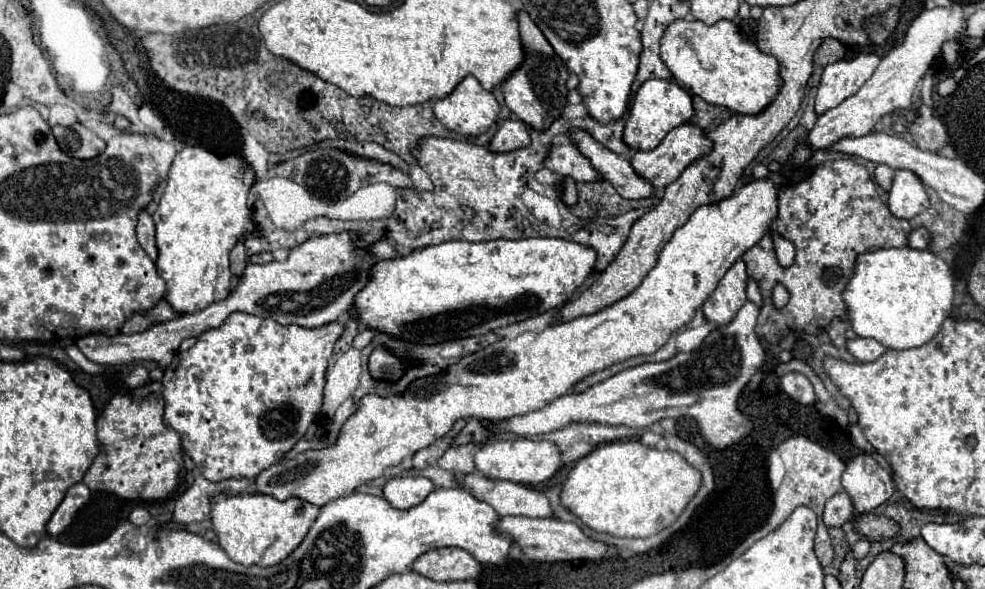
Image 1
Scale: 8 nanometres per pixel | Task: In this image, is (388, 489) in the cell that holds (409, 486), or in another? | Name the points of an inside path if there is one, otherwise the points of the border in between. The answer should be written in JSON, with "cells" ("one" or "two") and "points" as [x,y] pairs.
{"cells":"one","points":[[398,489]]}

